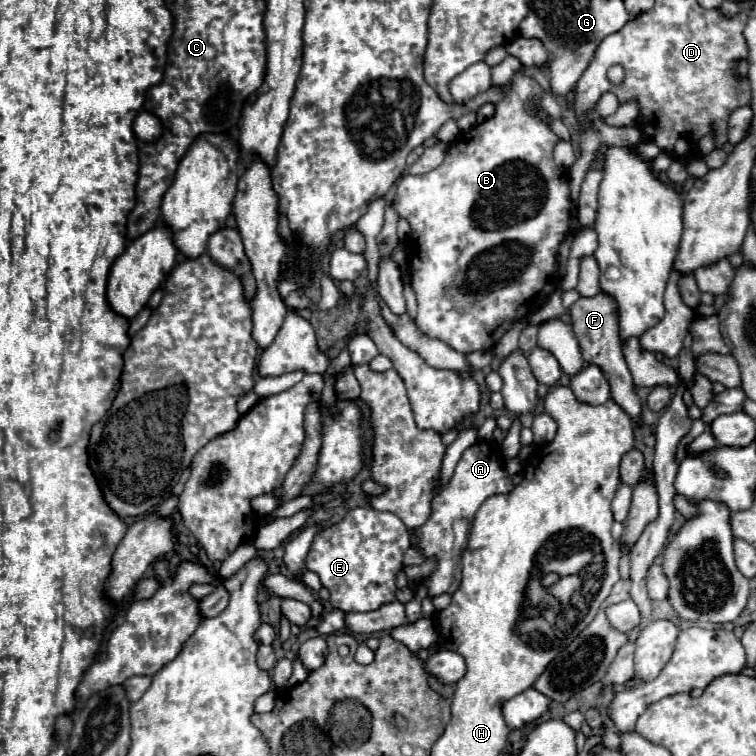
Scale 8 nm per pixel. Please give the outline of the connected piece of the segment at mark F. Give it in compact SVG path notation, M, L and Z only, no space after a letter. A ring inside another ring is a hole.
M602 292L594 298L580 298L570 308L570 314L572 314L572 322L574 322L572 330L576 332L584 360L602 368L602 372L604 372L604 376L606 376L606 380L610 382L610 388L612 388L612 400L630 416L630 420L636 426L642 426L642 404L636 396L630 370L628 370L624 356L622 356L622 344L620 344L620 336L618 336L618 320L616 320L614 300L606 294L602 294Z

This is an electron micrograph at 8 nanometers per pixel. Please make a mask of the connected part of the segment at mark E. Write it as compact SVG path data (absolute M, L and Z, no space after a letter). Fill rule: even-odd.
M354 508L348 510L348 514L340 522L316 534L312 548L308 552L306 568L316 572L322 586L330 590L332 608L344 612L370 612L396 600L396 576L402 568L402 556L408 548L410 530L402 524L400 518L386 518L384 512L378 512L374 508Z

